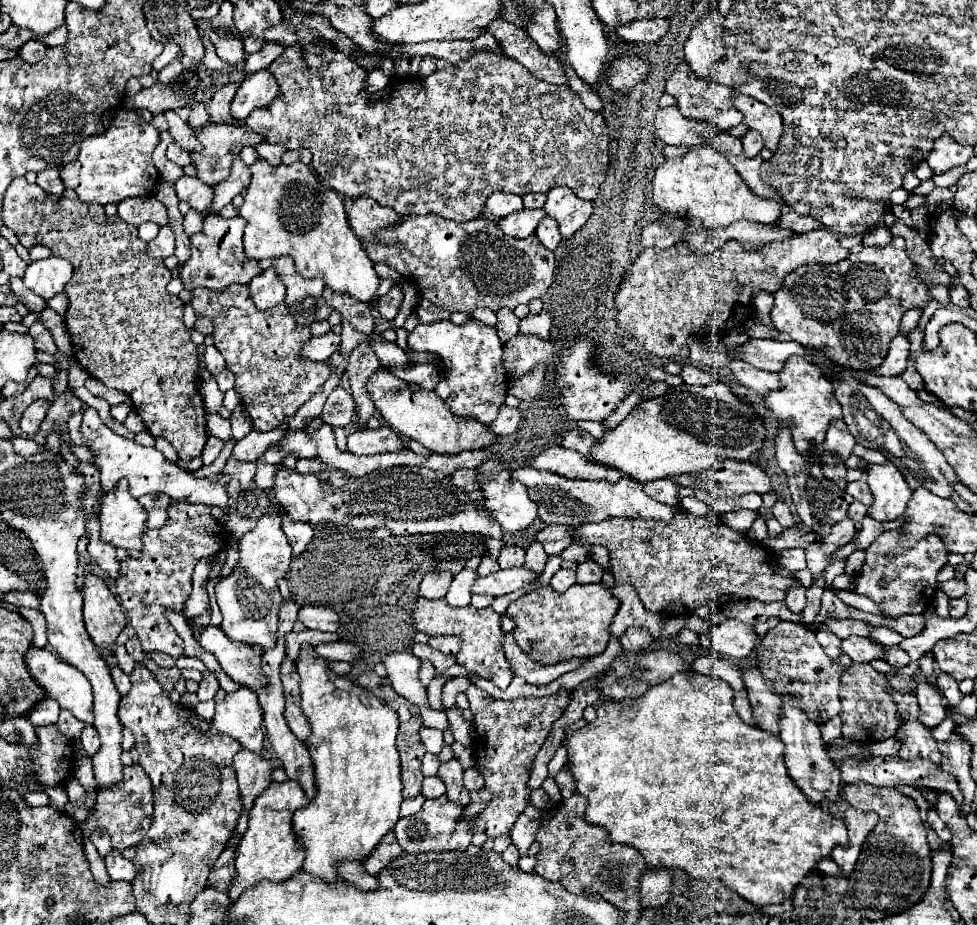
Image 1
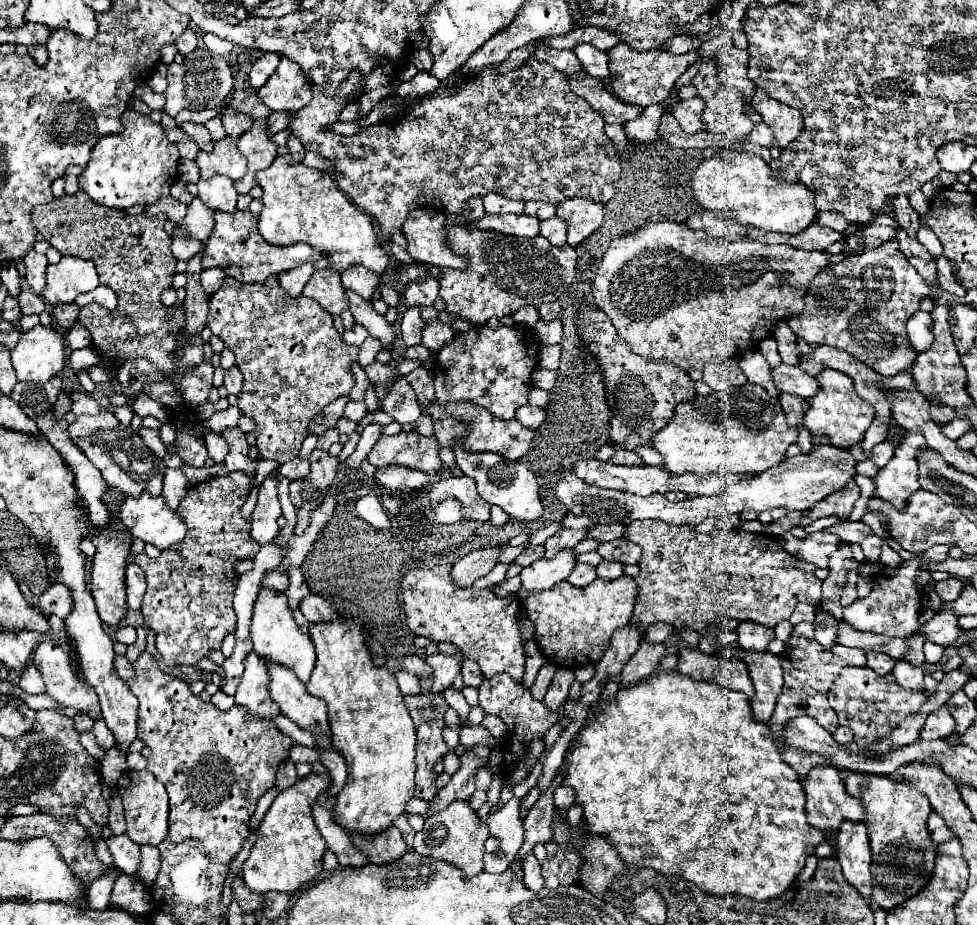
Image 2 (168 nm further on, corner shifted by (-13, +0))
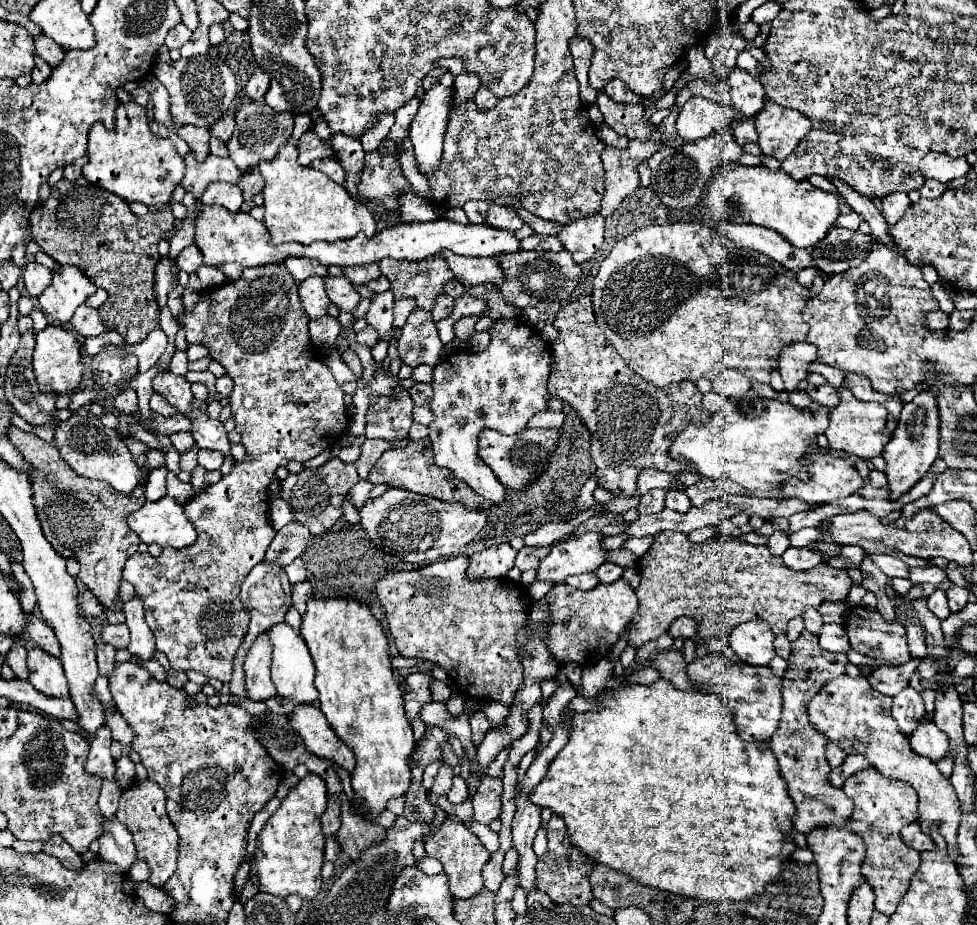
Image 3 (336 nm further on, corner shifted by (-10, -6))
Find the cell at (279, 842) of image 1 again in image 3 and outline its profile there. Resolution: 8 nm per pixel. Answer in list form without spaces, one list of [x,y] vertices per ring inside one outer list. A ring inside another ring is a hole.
[[[309,773],[305,779],[301,779],[289,795],[281,801],[279,809],[271,815],[267,825],[257,835],[257,849],[251,861],[251,883],[265,893],[277,895],[281,899],[287,899],[289,895],[299,895],[303,901],[311,901],[319,889],[321,889],[321,865],[323,865],[323,847],[325,847],[325,835],[321,831],[319,817],[323,815],[327,807],[327,787],[325,781],[319,775]]]

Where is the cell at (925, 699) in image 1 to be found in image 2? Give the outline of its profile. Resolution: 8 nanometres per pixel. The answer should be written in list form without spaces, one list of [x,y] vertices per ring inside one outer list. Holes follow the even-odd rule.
[[[942,707],[926,719],[926,725],[924,725],[920,737],[926,739],[926,741],[930,741],[930,739],[948,739],[952,733],[954,733],[954,719],[950,717],[948,709]]]

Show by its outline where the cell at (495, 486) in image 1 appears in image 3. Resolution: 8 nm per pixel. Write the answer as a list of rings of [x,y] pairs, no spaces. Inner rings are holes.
[[[499,319],[489,333],[491,343],[485,351],[453,351],[435,367],[431,383],[435,391],[431,399],[435,421],[429,425],[429,439],[437,465],[451,469],[477,495],[501,507],[509,501],[509,489],[479,459],[478,432],[490,428],[506,435],[517,434],[535,413],[547,409],[551,347],[533,327],[517,319]]]

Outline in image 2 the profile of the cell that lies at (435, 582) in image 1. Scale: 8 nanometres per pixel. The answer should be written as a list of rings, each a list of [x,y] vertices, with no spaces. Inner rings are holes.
[[[484,547],[478,551],[472,551],[468,555],[464,555],[452,569],[452,577],[458,585],[462,587],[470,587],[476,579],[488,575],[494,565],[500,561],[500,547]]]

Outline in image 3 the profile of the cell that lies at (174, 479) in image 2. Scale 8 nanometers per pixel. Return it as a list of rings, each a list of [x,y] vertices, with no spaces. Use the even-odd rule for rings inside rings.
[[[169,471],[169,475],[167,475],[167,495],[169,495],[169,497],[173,497],[179,505],[185,505],[187,501],[191,501],[191,499],[193,499],[193,495],[195,495],[195,493],[193,493],[193,489],[191,489],[191,485],[189,485],[189,483],[179,481],[179,479],[177,479],[177,475]]]

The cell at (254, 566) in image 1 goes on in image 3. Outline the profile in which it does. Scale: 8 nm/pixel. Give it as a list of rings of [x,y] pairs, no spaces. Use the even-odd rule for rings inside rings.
[[[277,623],[275,627],[265,631],[269,635],[269,643],[273,647],[273,661],[271,661],[271,679],[277,687],[277,693],[293,703],[313,703],[317,699],[317,689],[313,685],[315,679],[315,665],[311,653],[301,635],[297,635],[291,625]]]

